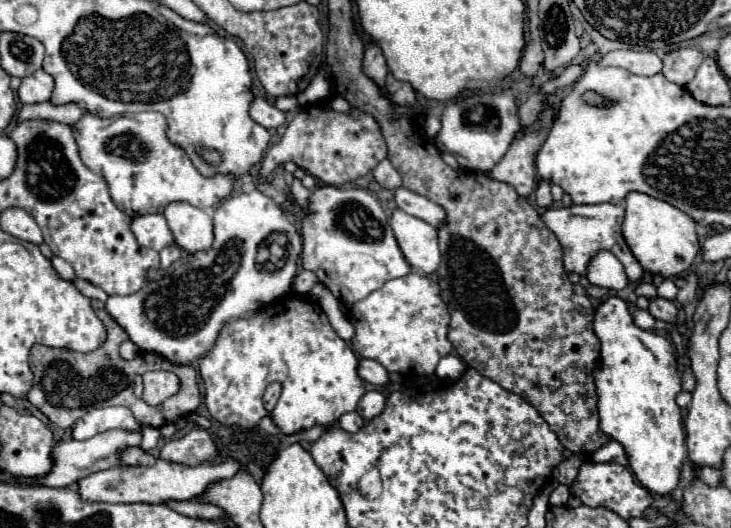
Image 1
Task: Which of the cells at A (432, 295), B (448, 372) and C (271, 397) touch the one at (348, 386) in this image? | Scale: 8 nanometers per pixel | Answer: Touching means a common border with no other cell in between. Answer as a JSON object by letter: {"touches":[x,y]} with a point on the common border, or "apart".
{"A":{"touches":[353,350]},"B":"apart","C":{"touches":[278,397]}}

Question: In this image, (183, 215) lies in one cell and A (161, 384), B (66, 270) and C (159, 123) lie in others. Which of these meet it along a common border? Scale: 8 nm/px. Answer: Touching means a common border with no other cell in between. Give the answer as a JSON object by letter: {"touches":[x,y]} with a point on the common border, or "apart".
{"A":"apart","B":"apart","C":{"touches":[187,203]}}

